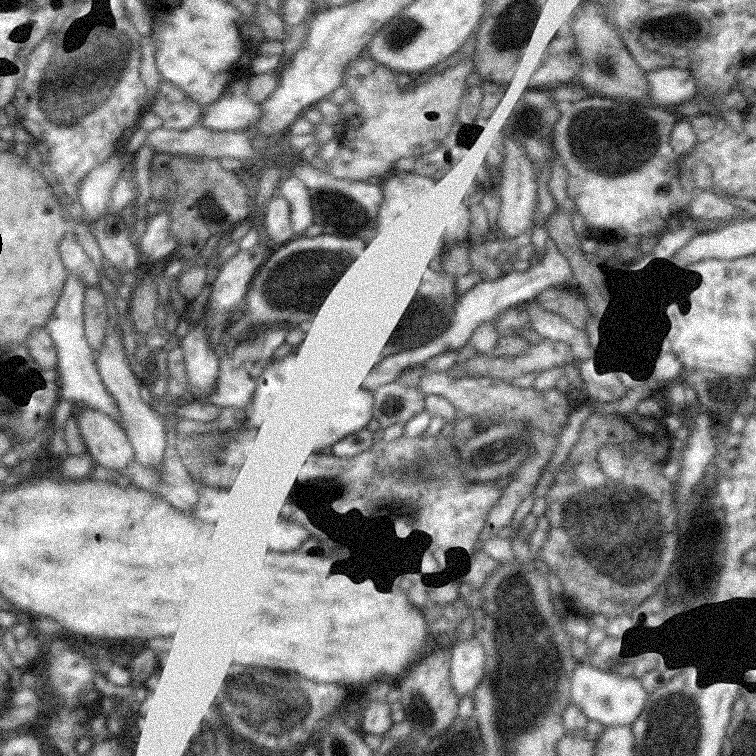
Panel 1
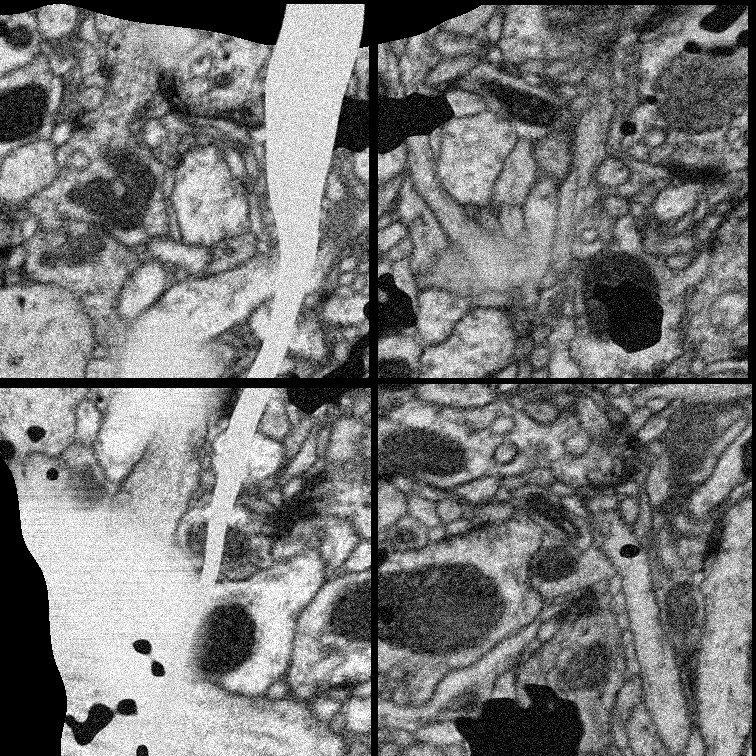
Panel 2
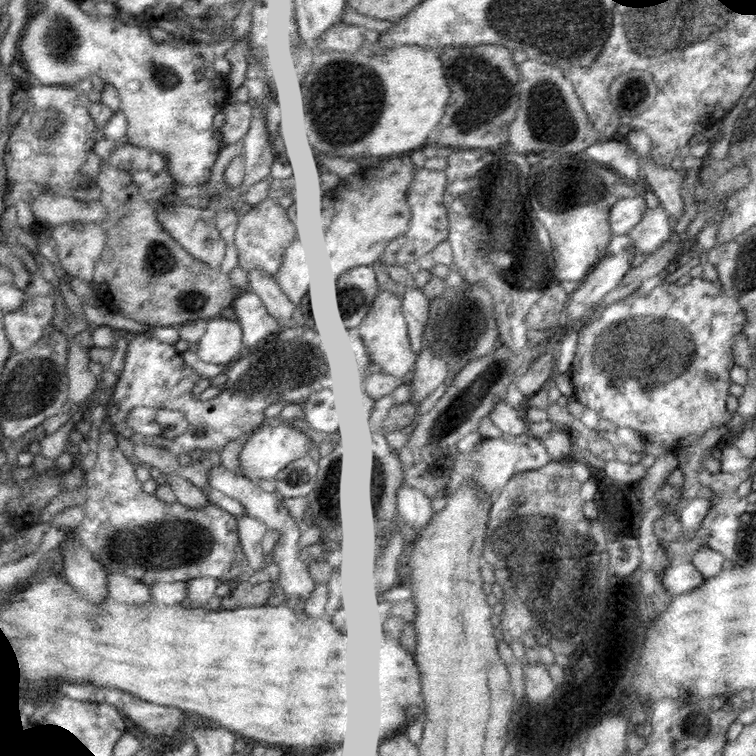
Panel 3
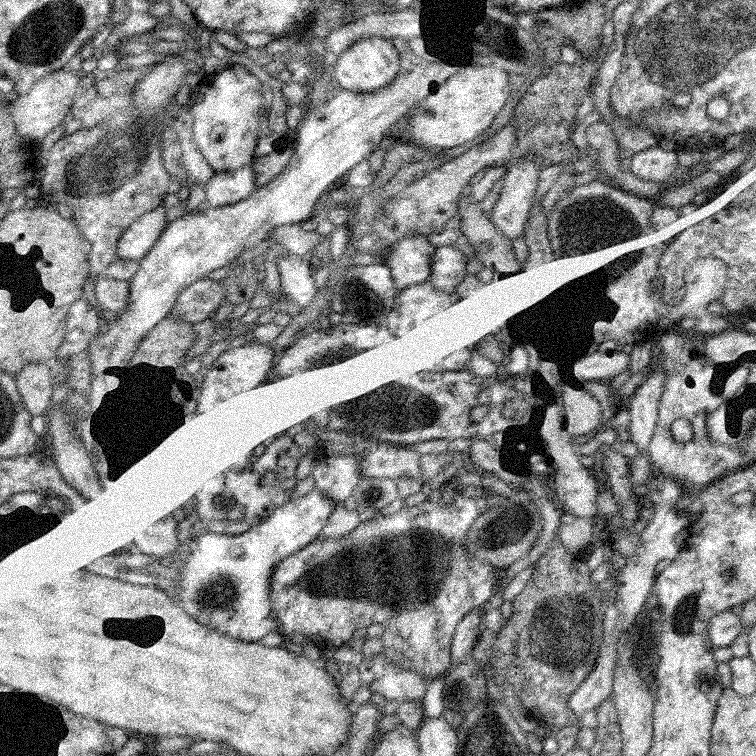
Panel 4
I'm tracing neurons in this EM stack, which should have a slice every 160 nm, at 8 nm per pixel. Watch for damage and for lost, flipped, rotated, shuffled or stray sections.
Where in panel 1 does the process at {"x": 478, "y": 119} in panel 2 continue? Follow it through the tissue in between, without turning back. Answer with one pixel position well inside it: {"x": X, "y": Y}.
{"x": 434, "y": 27}

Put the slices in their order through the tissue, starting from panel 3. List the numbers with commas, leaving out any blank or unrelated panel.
3, 1, 4, 2

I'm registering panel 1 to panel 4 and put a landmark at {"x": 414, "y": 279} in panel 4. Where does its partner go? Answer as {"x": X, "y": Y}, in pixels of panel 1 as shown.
{"x": 406, "y": 196}

